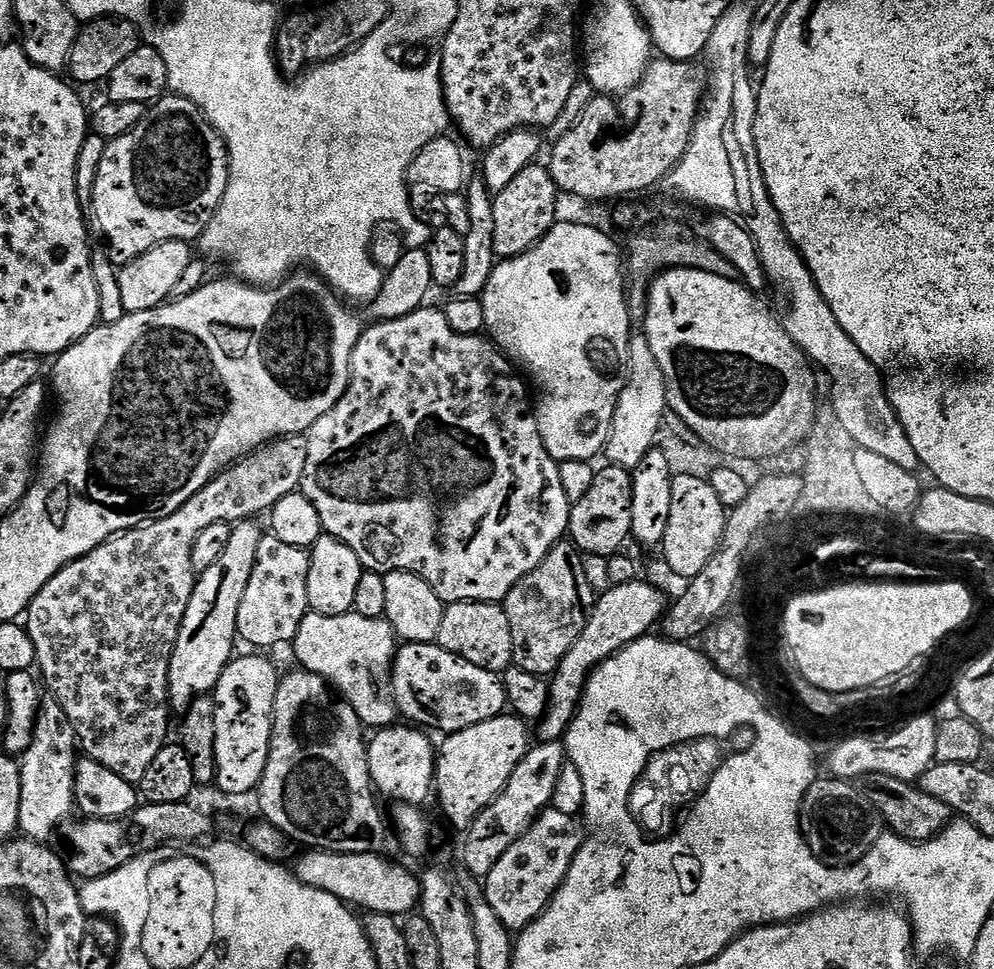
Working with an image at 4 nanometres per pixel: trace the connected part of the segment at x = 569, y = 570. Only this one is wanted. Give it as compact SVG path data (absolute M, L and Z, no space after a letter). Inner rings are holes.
M555 544L542 563L530 575L522 578L522 582L518 582L518 586L514 586L514 590L510 590L508 597L502 601L506 618L510 618L510 634L514 634L515 667L530 670L530 674L551 677L560 669L560 663L566 658L566 654L570 654L574 642L578 642L584 629L586 605L593 599L592 584L588 581L588 568L584 563L585 557L575 544Z

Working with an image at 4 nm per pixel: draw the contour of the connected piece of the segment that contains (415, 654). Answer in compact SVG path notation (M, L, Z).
M401 643L396 650L396 661L392 663L392 689L395 692L396 706L401 717L424 730L437 728L440 734L466 730L470 726L478 726L478 722L493 720L496 716L505 715L508 699L503 679L490 670L482 670L482 666L474 666L474 662L466 662L466 658L458 658L458 654L450 654L450 650L431 644Z

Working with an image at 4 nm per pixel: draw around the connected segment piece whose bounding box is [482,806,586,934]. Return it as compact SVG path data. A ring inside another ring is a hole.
M549 806L537 816L533 824L494 862L494 870L483 877L482 899L509 932L519 934L529 928L548 908L552 896L562 886L578 850L584 845L586 832L581 821L570 814Z

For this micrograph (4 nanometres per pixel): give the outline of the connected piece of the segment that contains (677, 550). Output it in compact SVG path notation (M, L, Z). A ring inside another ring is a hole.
M673 476L672 505L670 506L670 526L666 529L666 538L662 545L664 560L668 568L676 576L691 578L702 574L710 562L712 555L719 550L724 537L724 528L728 525L728 516L722 502L718 502L718 494L714 494L714 486L702 476Z

